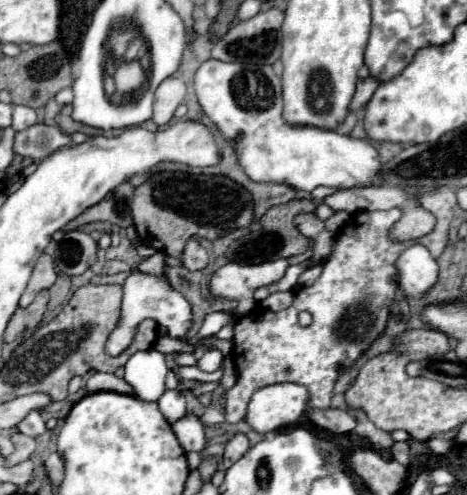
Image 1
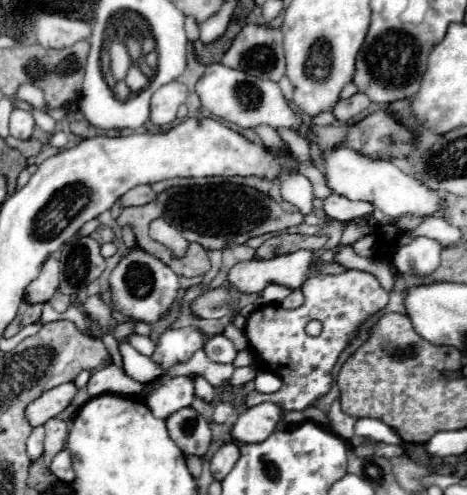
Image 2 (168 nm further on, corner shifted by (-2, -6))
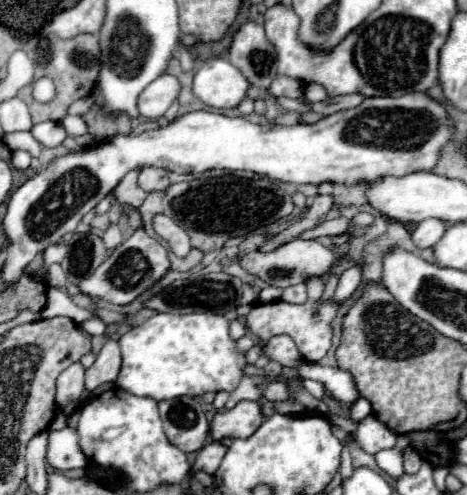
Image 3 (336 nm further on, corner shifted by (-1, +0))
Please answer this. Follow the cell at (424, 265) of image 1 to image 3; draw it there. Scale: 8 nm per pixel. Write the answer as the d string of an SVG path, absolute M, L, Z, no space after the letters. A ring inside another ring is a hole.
M424 219L416 225L416 229L412 231L412 241L416 247L432 247L436 245L436 241L440 241L440 237L444 235L444 221L440 219Z

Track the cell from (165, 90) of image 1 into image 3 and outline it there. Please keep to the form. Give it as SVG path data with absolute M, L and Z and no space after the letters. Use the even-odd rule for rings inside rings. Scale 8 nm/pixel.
M160 75L138 95L138 111L142 117L158 119L166 113L170 103L178 97L180 83L172 75Z

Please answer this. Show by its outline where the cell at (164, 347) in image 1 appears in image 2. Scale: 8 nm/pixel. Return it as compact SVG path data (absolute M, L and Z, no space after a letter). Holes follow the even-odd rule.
M131 335L129 343L143 355L153 355L155 351L155 343L149 337L141 337L141 335Z

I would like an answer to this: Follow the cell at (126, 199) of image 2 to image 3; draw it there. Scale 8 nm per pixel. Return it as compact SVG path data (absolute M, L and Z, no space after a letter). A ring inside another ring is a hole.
M144 167L140 171L138 181L140 181L140 187L144 191L160 191L160 189L166 189L170 185L168 171L160 169L160 167Z

